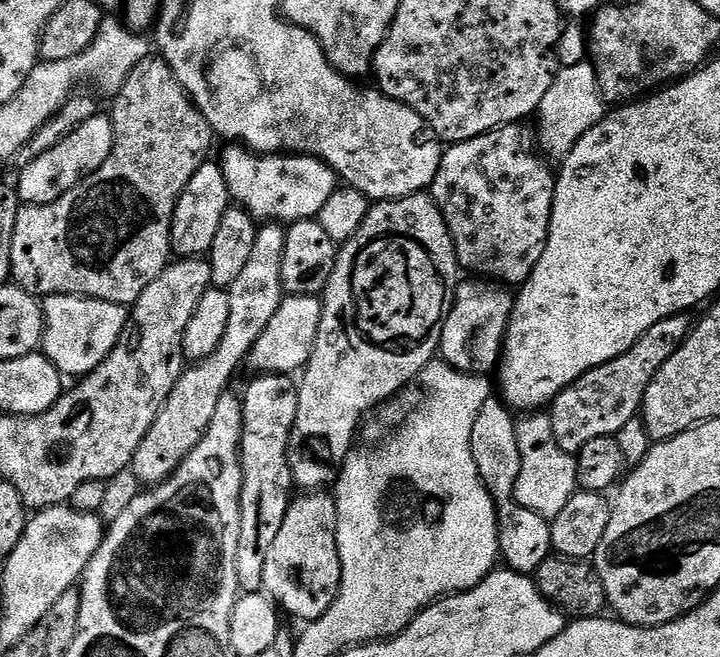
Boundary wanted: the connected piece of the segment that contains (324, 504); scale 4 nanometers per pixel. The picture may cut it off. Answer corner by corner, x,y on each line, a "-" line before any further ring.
308,490
297,495
286,510
286,518
282,518
282,526
262,569
263,591
296,620
311,622
322,618
334,606
334,598
338,598
342,562
338,554
337,526
335,499
324,490

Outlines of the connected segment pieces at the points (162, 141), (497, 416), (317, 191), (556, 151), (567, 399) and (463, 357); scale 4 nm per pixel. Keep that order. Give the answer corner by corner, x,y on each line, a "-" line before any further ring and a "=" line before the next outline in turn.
150,54
145,60
138,62
138,66
134,66
134,70
130,70
130,78
126,78
122,90
114,97
111,104
114,150
110,154
110,158
106,158
106,162
102,162
102,166
98,166
98,170
94,170
94,174
90,174
85,180
78,182
78,186
74,186
74,190
66,190
66,194
62,194
62,198
58,198
58,202
23,205
14,222
14,243
12,243
10,257
12,280
15,287
26,290
31,296
37,298
87,296
90,300
105,300
111,304
131,306
140,297
142,290
146,290
146,286
150,286
150,282
154,282
154,278
162,275
170,263
170,257
173,255
172,215
178,198
184,192
184,187
188,185
190,178
194,178
194,170
198,170
198,166
202,166
209,159
208,151
212,148
212,140
214,141
212,127
210,122
206,122
204,115
196,109
196,104
188,97
187,90
178,82
174,70
170,70
168,63
156,54
=
499,397
487,399
475,418
471,430
471,454
478,466
479,477
496,504
501,559
506,560
505,565
511,571
533,575
546,557
552,554
552,527
540,514
528,510
516,501
517,480
522,468
516,418
=
228,146
228,149
218,157
222,174
226,178
228,195
239,207
244,208
258,222
279,222
289,226
297,220
316,218
326,205
330,196
338,187
336,172
326,162
316,156
301,156
299,154
261,154
243,146
=
587,61
565,65
557,71
550,90
546,92
546,96
540,103
538,111
538,119
540,118
539,147
553,161
563,161
578,142
578,138
582,138
582,134
586,134
586,130
593,128
605,114
606,104
600,93
600,83
593,65
=
681,314
662,318
626,350
618,358
582,374
568,388
563,388
550,405
550,415
554,426
554,438
558,438
558,446
570,453
578,453
586,442
603,436
616,436
630,418
641,411
644,395
654,378
654,374
662,366
666,366
666,358
682,346
682,342
692,331
694,324
687,315
=
466,278
457,283
455,302
443,323
440,354
452,368
487,375
499,365
515,297
509,287
486,278

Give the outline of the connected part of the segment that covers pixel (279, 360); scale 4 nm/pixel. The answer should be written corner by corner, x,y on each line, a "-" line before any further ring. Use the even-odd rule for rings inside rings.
285,295
274,318
270,318
266,328
248,351
247,367
256,368
252,370
260,374
277,372
279,376
286,376
299,373
314,350
314,338
318,338
318,322
321,320
322,300
319,295

